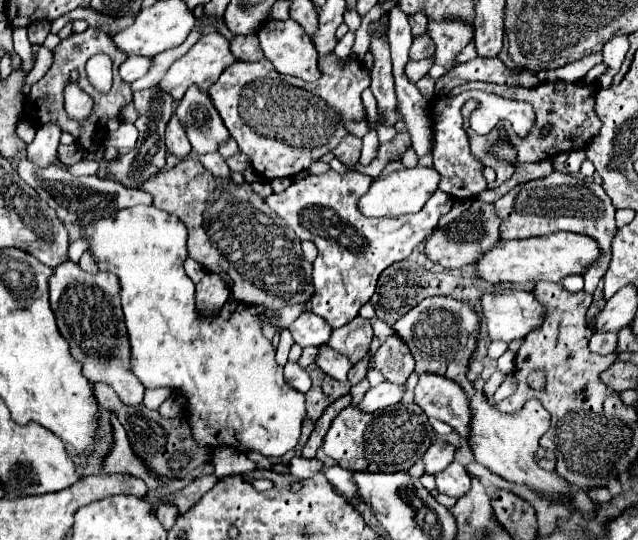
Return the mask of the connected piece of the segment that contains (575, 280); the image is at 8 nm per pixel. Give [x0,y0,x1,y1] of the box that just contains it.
[562,274,584,292]

